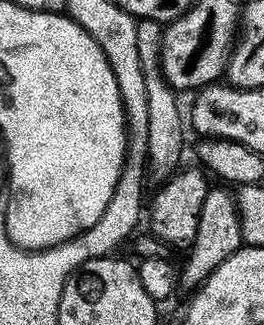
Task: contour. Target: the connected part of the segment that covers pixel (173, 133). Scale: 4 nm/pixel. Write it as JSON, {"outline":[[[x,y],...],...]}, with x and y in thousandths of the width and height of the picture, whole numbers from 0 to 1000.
{"outline":[[[519,55],[511,95],[519,98],[527,191],[549,234],[557,351],[564,357],[564,388],[557,394],[561,505],[553,526],[564,566],[598,575],[633,557],[686,505],[678,495],[697,458],[697,391],[667,305],[670,289],[636,249],[625,246],[606,212],[617,74],[576,58]]]}

